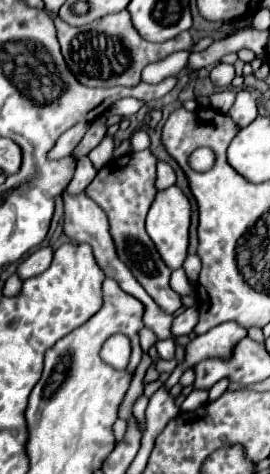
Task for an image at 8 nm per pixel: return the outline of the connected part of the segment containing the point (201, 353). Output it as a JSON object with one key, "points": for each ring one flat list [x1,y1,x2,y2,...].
{"points":[[228,321,228,323,220,323,218,327,210,329,208,333,204,335,198,335,196,339,192,339,186,347,186,361,182,365,178,365,170,377,164,381,164,387,172,387,178,383,180,375,194,367,200,359,206,359,206,357,224,357,228,353,232,353,230,347,234,347,234,343,238,343,240,339,246,337,246,329,242,329,242,325,234,323,234,321]]}

